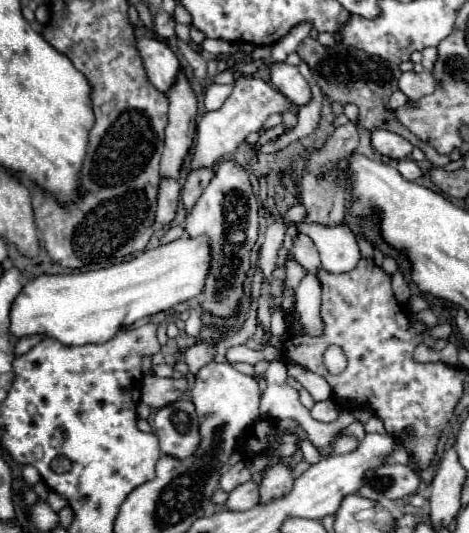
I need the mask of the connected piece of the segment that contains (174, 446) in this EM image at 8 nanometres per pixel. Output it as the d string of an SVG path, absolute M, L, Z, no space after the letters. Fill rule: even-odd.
M175 401L155 413L161 453L175 459L191 457L199 447L199 419L191 401Z

